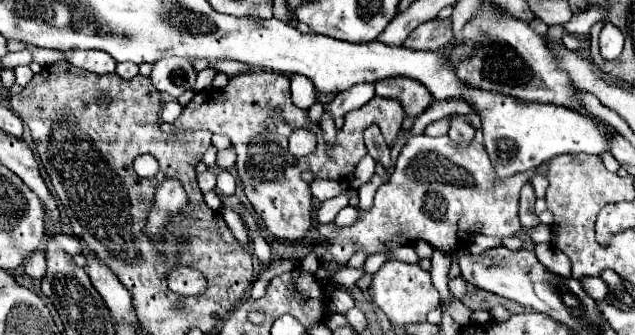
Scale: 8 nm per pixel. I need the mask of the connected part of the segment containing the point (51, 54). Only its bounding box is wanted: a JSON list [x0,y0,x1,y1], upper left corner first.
[28,47,62,67]

